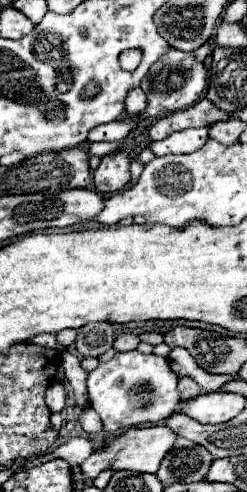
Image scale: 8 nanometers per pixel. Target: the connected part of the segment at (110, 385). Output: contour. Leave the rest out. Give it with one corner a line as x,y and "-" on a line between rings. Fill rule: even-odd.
140,351
116,353
108,363
100,363
88,373
88,397
90,407
100,415
104,429
108,431
138,423
158,423
172,415
176,405
180,405
178,375
170,369
168,359
164,357
144,355

